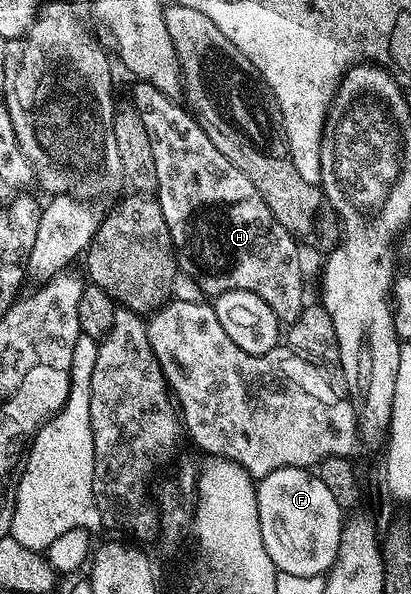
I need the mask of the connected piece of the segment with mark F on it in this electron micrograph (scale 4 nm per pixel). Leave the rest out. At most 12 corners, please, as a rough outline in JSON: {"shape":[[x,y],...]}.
{"shape":[[307,468],[257,484],[263,546],[278,573],[337,560],[343,510]]}

